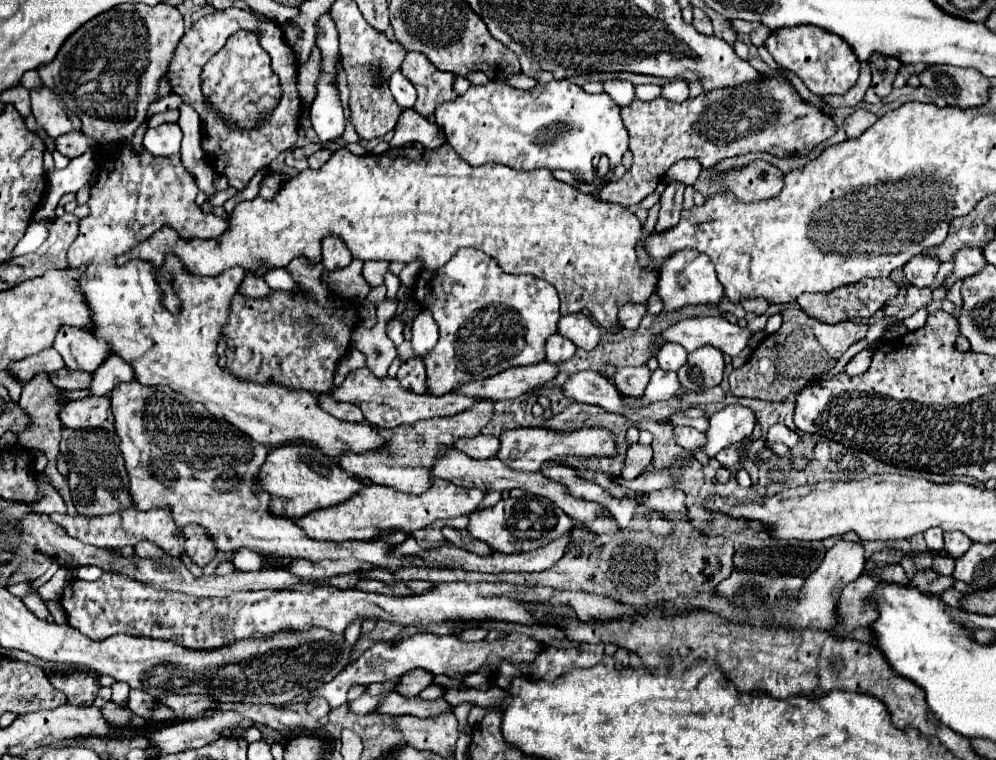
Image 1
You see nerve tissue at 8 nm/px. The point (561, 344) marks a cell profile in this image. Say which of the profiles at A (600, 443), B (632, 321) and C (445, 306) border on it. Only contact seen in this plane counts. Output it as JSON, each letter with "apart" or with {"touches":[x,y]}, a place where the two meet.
{"A":"apart","B":"apart","C":{"touches":[545,345]}}

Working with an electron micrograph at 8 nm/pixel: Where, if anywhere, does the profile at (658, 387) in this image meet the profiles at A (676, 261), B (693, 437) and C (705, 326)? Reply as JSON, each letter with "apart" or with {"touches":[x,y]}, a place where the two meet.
{"A":"apart","B":"apart","C":"apart"}

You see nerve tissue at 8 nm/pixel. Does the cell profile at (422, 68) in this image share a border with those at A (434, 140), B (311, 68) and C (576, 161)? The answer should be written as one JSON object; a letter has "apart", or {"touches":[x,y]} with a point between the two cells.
{"A":{"touches":[420,113]},"B":"apart","C":{"touches":[443,103]}}

